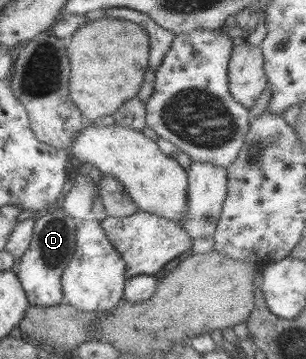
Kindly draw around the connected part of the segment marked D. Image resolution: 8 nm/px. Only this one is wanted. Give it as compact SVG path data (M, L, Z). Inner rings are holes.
M61 209L51 210L36 220L33 238L29 248L20 256L19 272L16 273L31 305L48 307L64 302L60 278L75 252L77 225L78 220L66 216Z

